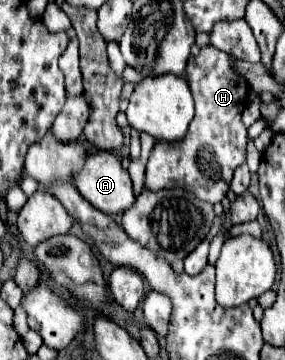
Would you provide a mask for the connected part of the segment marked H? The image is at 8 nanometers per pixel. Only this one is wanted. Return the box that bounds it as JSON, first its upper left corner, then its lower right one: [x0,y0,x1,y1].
[146,45,250,203]

